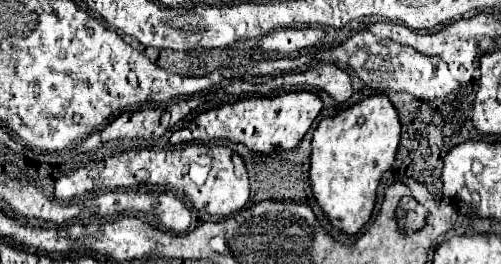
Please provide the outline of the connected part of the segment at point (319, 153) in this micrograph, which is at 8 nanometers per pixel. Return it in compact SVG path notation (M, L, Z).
M384 94L370 96L318 124L312 138L310 184L312 194L332 228L346 236L354 236L368 222L376 202L378 182L392 166L398 142L400 120Z

